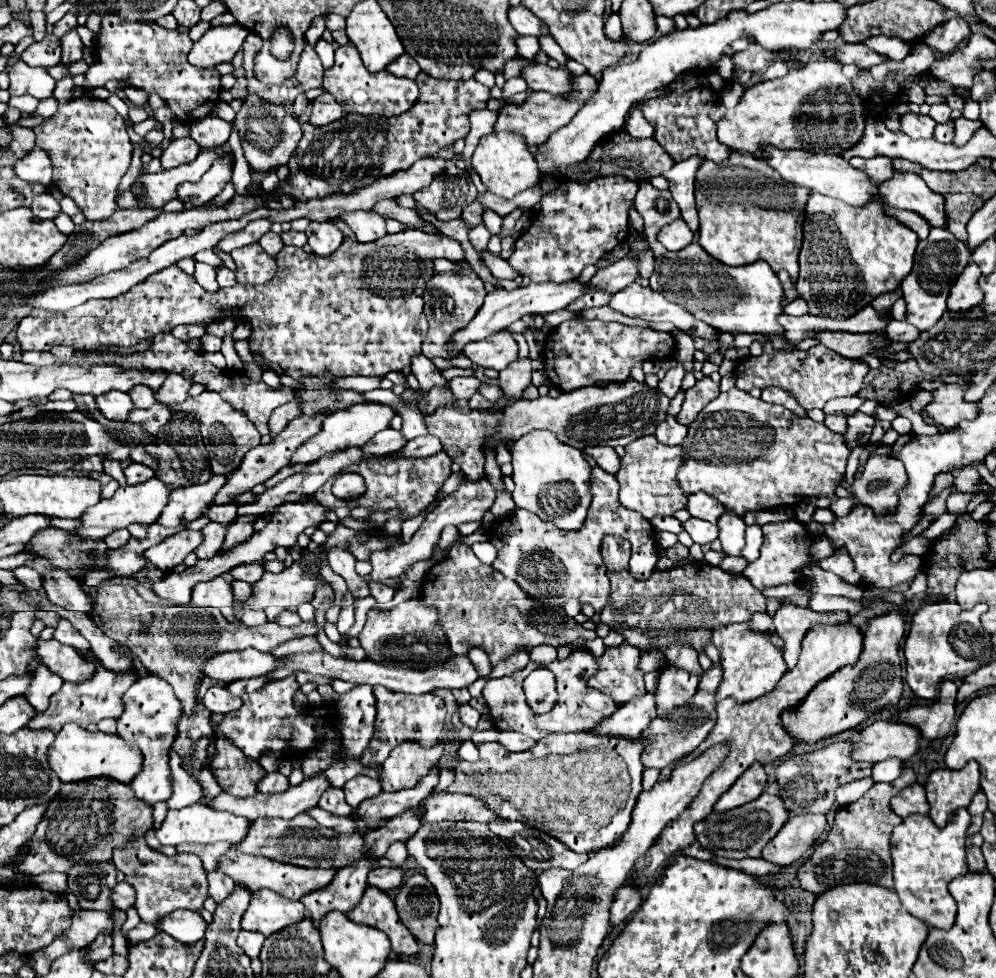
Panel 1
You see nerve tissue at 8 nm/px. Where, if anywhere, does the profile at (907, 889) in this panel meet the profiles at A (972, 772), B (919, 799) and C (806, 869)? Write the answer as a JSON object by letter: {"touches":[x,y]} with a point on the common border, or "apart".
{"A":{"touches":[947,820]},"B":{"touches":[915,813]},"C":{"touches":[890,853]}}

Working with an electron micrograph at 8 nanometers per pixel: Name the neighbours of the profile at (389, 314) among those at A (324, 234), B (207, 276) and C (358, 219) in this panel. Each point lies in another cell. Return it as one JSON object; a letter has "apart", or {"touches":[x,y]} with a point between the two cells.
{"A":{"touches":[335,252]},"B":{"touches":[203,287]},"C":{"touches":[361,242]}}

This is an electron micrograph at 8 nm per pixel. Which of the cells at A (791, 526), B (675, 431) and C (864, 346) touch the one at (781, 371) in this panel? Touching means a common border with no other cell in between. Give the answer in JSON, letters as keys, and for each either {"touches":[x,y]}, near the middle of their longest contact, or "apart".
{"A":"apart","B":"apart","C":{"touches":[836,353]}}

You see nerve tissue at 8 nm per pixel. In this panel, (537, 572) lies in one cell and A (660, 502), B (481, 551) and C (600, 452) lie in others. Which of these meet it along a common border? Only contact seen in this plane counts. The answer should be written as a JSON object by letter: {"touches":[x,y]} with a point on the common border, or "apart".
{"A":{"touches":[624,505]},"B":{"touches":[495,549]},"C":{"touches":[605,471]}}

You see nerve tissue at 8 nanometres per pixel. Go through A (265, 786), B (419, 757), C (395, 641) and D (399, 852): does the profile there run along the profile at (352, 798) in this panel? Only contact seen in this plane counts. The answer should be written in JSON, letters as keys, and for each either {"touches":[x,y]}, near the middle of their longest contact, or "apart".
{"A":"apart","B":{"touches":[380,784]},"C":"apart","D":"apart"}

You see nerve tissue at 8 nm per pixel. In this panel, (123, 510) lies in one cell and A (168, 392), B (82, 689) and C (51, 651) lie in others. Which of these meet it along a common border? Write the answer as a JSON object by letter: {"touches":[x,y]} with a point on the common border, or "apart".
{"A":"apart","B":"apart","C":"apart"}

